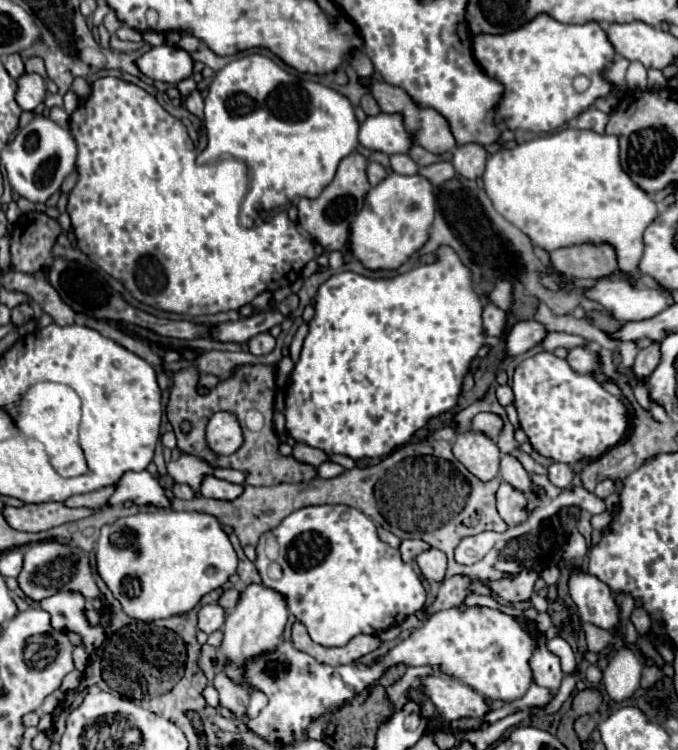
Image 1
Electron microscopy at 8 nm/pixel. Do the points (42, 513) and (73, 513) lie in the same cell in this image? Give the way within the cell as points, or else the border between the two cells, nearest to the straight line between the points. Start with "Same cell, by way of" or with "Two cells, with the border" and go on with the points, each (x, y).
Same cell, by way of (46, 515)

